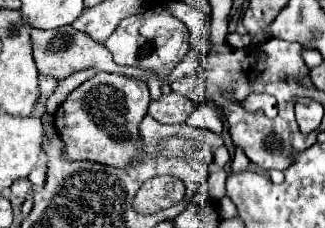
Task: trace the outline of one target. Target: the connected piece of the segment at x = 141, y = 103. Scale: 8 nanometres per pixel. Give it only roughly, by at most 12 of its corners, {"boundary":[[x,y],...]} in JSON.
{"boundary":[[95,73],[55,111],[67,161],[143,157],[145,81]]}

